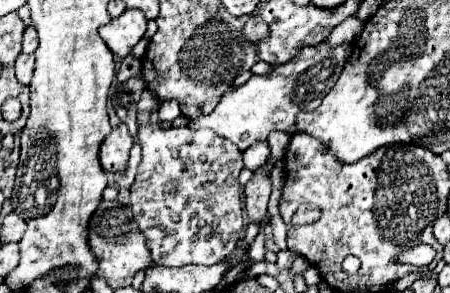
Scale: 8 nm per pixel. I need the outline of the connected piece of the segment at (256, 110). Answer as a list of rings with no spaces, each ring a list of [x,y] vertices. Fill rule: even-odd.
[[[324,42],[318,46],[302,48],[292,60],[282,66],[276,66],[268,76],[252,76],[242,86],[232,86],[214,112],[206,116],[198,116],[188,120],[188,126],[194,130],[208,128],[218,136],[234,142],[240,150],[246,150],[258,140],[266,140],[270,132],[280,130],[294,134],[296,132],[296,116],[304,110],[314,110],[320,106],[322,98],[332,90],[334,82],[338,80],[346,60],[350,58],[350,44],[344,42],[336,48],[326,46]]]

